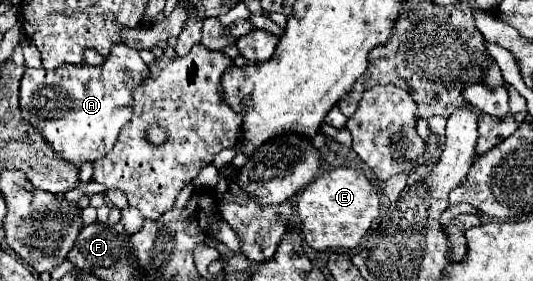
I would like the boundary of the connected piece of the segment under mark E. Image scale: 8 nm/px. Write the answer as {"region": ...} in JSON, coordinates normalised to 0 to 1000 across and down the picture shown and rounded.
{"region":[[[638,594],[597,623],[597,637],[567,673],[555,694],[555,737],[570,851],[589,893],[668,886],[675,879],[679,843],[690,829],[702,779],[709,772],[713,708],[683,616]]]}

